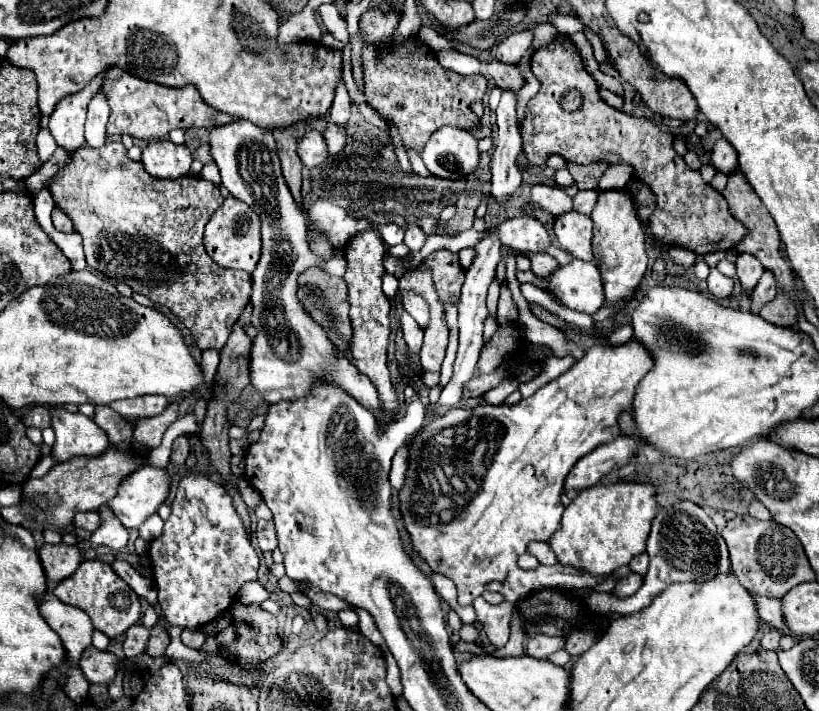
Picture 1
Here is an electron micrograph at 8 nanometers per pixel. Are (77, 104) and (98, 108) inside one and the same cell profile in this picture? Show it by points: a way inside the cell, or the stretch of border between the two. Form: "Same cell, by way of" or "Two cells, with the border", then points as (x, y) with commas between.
Two cells, with the border (86, 145), (84, 133), (86, 115), (88, 112), (88, 103), (91, 101), (91, 98), (95, 96), (97, 92), (100, 91)

